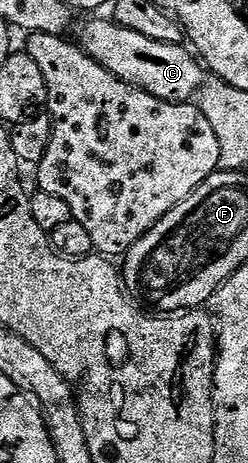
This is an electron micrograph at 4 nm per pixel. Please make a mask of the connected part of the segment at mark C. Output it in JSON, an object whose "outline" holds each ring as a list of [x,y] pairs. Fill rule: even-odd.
{"outline":[[[103,16],[92,17],[95,18],[92,22],[84,24],[77,42],[89,57],[113,72],[113,76],[166,102],[191,102],[198,95],[205,81],[205,70],[186,45],[161,44],[149,40],[149,36],[141,36],[141,32],[133,32],[128,26],[99,17]]]}

